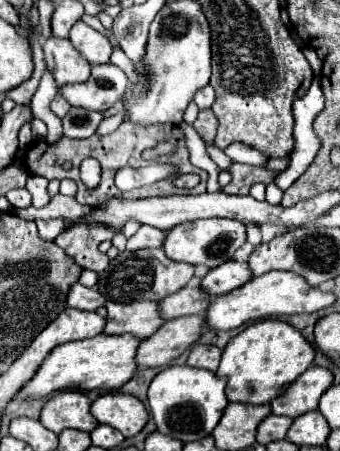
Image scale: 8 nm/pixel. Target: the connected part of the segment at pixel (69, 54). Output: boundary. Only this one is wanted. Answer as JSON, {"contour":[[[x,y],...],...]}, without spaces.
{"contour":[[[49,37],[43,45],[45,51],[45,63],[57,85],[67,85],[67,83],[81,83],[87,81],[91,73],[91,65],[73,49],[69,39],[59,39],[59,37]]]}

